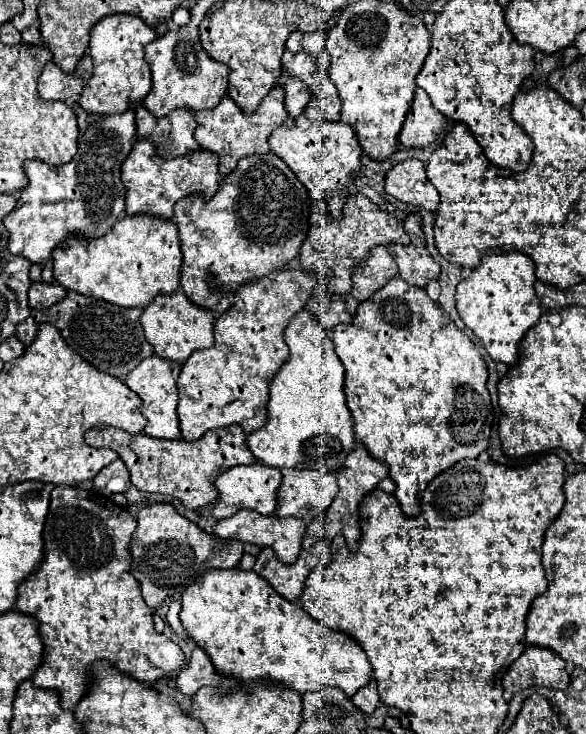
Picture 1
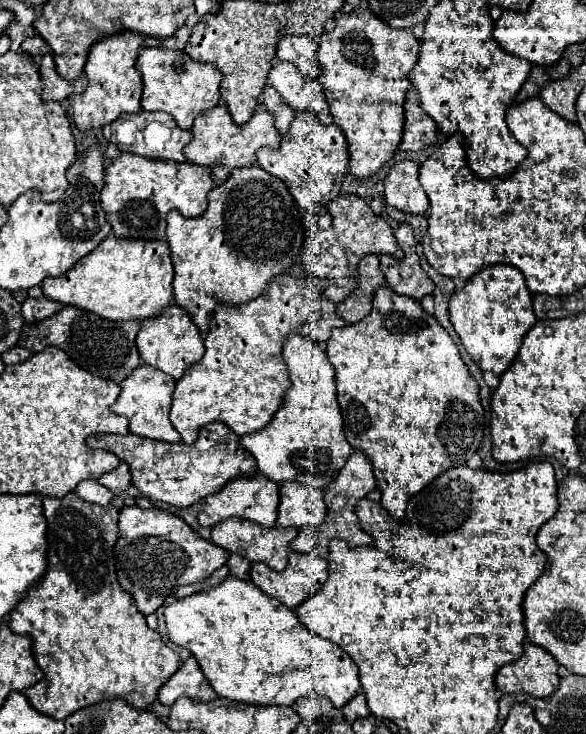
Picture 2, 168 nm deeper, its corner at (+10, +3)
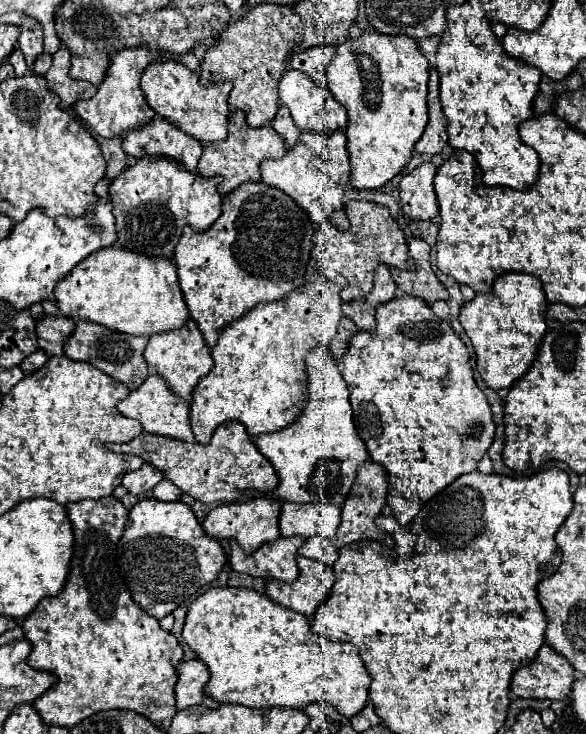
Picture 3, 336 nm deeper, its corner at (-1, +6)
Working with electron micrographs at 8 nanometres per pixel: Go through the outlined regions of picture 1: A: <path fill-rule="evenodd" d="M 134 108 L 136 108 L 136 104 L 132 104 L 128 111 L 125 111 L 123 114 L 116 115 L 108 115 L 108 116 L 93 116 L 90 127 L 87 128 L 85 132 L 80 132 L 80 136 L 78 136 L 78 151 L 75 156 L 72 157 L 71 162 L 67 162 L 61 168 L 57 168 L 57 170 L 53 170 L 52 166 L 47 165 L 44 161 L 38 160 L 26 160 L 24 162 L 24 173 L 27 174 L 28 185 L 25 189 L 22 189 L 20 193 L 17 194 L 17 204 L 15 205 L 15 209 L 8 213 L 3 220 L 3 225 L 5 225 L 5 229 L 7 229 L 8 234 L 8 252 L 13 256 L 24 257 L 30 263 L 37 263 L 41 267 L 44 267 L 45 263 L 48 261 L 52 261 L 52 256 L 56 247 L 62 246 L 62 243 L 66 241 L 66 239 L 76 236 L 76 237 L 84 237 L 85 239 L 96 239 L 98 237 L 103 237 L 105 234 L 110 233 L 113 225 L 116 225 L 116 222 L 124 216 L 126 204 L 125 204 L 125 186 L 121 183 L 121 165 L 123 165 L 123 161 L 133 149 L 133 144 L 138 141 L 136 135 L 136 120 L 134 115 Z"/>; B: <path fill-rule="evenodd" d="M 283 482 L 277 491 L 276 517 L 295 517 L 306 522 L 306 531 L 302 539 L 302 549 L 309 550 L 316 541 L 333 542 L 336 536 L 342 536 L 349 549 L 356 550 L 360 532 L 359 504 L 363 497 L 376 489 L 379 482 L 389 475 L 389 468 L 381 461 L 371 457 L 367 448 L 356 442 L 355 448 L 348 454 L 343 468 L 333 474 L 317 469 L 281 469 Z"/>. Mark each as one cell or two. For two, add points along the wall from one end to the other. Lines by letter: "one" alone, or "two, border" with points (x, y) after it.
A: one
B: two, border (336, 474), (335, 480), (338, 488), (336, 495), (322, 514), (306, 524)

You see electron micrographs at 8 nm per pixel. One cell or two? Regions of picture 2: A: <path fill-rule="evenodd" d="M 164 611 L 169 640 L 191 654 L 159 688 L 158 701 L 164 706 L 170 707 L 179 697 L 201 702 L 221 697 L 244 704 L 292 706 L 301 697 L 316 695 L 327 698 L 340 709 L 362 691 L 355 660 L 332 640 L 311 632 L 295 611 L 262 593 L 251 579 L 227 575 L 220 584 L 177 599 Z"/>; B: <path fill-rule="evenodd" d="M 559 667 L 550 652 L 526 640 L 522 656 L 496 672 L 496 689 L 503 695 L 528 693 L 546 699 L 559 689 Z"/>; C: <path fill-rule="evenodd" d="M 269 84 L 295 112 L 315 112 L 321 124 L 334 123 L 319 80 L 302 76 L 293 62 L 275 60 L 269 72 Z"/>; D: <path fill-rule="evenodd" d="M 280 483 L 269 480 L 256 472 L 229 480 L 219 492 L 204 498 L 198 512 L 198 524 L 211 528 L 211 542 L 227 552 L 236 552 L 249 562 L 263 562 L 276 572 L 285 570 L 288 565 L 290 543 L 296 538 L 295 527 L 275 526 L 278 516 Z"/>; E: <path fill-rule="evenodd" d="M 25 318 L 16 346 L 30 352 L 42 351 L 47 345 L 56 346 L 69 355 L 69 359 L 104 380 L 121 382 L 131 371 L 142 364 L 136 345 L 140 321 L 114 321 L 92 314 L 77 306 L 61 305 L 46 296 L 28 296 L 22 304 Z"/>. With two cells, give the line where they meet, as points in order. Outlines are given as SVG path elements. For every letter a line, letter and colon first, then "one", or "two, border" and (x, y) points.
A: two, border (191, 655), (198, 663), (208, 684), (218, 696)
B: one
C: one
D: two, border (274, 526), (260, 525), (250, 519), (229, 516), (211, 528)
E: two, border (64, 305), (50, 316), (26, 324)

